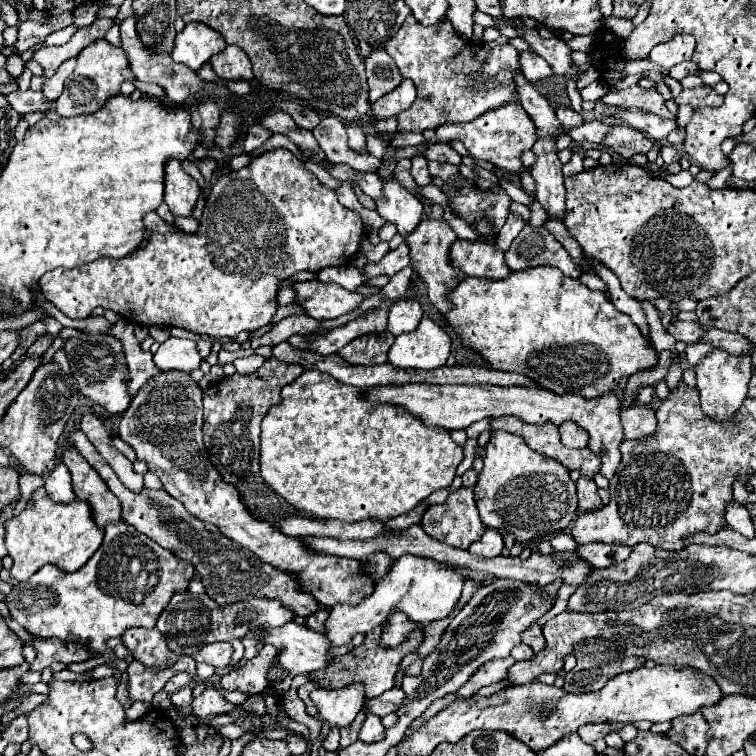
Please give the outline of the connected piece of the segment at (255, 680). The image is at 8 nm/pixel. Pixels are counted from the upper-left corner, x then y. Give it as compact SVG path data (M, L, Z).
M263 648L245 666L225 674L219 680L221 688L223 690L241 690L245 694L261 694L269 686L267 672L273 666L275 658L277 658L277 650L275 648Z

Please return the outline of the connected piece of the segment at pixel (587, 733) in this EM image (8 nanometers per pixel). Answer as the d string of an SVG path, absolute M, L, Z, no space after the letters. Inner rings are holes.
M587 724L587 726L581 726L581 728L577 730L577 734L581 736L581 740L583 740L585 744L593 744L595 740L603 738L609 730L613 730L611 724Z

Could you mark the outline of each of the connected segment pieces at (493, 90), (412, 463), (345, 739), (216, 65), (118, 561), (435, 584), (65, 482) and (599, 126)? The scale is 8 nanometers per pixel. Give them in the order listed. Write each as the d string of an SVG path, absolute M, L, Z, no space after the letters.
M407 16L399 32L385 44L385 50L395 60L401 76L413 80L413 84L417 86L417 98L413 106L397 116L399 130L421 132L427 128L437 128L445 122L469 122L487 110L493 110L511 102L517 94L515 76L521 74L519 50L511 44L503 44L503 46L497 44L491 50L487 50L485 44L473 44L467 38L461 38L455 32L453 24L449 24L449 20L441 20L433 26L423 26L413 16Z
M305 370L297 380L293 380L291 384L287 384L281 390L281 402L271 406L267 410L263 422L261 422L261 476L263 476L263 480L269 484L271 490L275 490L279 496L283 496L291 506L295 506L299 512L305 512L311 518L317 518L317 520L337 518L337 520L343 520L343 522L377 518L381 522L387 522L387 520L415 508L431 492L435 492L439 488L445 488L445 486L451 486L451 482L455 478L455 470L457 470L459 462L463 460L463 448L451 440L451 436L445 428L441 428L441 426L425 428L421 424L421 420L409 416L409 412L405 412L401 406L365 402L359 394L361 394L359 388L345 386L339 380L333 380L333 376L327 376L323 372L317 372L317 370Z
M361 710L361 712L357 714L357 718L353 720L353 724L349 724L347 728L341 728L341 742L339 742L339 750L343 750L343 748L351 746L353 742L357 742L357 736L359 736L359 730L361 730L365 718L367 718L367 712Z
M227 46L223 52L215 54L211 58L211 66L219 74L219 78L225 78L225 80L247 80L247 82L253 80L251 60L237 46Z
M127 522L107 524L103 544L81 570L67 574L61 572L57 566L43 566L29 580L13 586L13 590L7 594L7 608L9 614L33 636L39 638L55 636L61 640L69 640L85 648L91 658L101 656L105 660L115 660L113 650L107 646L107 640L121 638L123 632L131 626L153 628L157 616L165 610L165 604L169 604L169 596L173 596L173 592L187 590L193 572L195 572L193 564L173 556L173 552L161 548L157 542L137 532L137 528L133 528L131 524Z
M403 554L397 558L395 568L381 578L375 584L375 590L371 596L367 596L357 606L351 604L335 604L329 610L329 618L325 620L323 634L333 646L345 646L351 642L351 638L357 632L369 632L375 626L379 626L385 616L393 610L405 612L411 620L417 620L419 624L429 624L437 618L445 618L459 602L463 590L463 576L457 574L453 568L437 564L433 558L421 558L413 554Z
M59 464L59 466L49 474L49 478L45 480L45 490L47 490L47 496L49 496L53 502L69 504L69 502L75 500L73 488L71 488L71 476L69 476L69 470L65 468L65 464Z
M589 120L577 128L569 128L565 130L565 134L569 134L573 140L587 140L587 142L601 142L601 136L605 136L605 128L609 128L609 124L603 124L601 120Z

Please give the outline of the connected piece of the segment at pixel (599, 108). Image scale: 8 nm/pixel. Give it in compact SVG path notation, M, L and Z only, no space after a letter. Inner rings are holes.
M601 98L595 100L595 114L597 116L611 116L631 128L637 128L639 132L643 132L649 140L661 142L669 136L671 130L677 128L675 120L663 120L659 116L655 116L653 112L643 112L637 108L617 108L617 106L609 106L603 104Z

